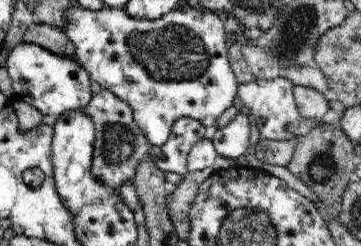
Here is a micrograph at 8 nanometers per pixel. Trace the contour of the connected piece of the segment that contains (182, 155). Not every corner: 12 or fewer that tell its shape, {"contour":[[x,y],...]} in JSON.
{"contour":[[178,119],[155,158],[162,172],[185,175],[189,152],[204,138],[196,119]]}

